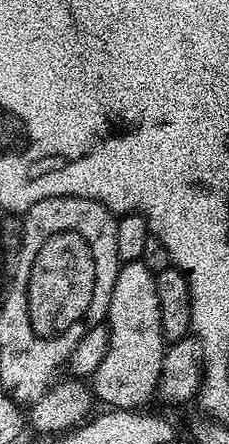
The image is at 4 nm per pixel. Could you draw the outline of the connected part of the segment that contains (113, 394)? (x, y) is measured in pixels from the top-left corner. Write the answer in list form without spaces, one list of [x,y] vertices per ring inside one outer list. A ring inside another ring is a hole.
[[[127,261],[119,268],[118,278],[112,287],[112,299],[108,303],[105,324],[110,330],[108,351],[92,378],[92,392],[103,406],[110,409],[141,410],[150,400],[155,400],[158,380],[162,374],[162,361],[166,357],[166,336],[160,323],[160,295],[156,293],[156,275],[141,261]]]

